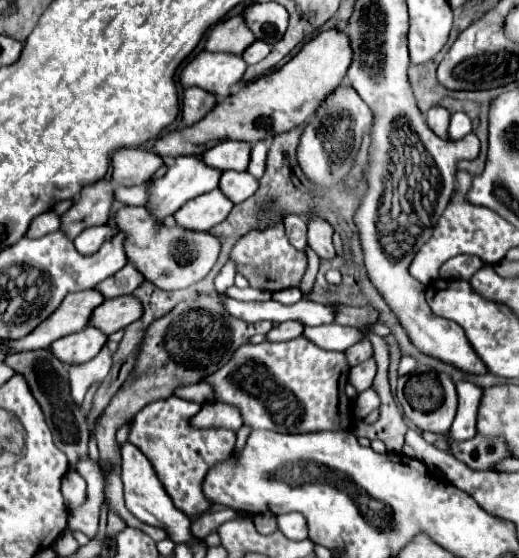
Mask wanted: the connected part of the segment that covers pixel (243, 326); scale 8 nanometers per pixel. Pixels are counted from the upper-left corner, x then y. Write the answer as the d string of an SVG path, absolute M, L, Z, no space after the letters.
M208 294L208 296L194 300L194 302L180 302L174 310L170 310L170 314L162 316L160 320L156 320L148 326L136 368L130 374L130 378L124 382L124 386L116 392L116 396L110 400L110 404L106 406L106 410L100 418L98 430L96 430L100 458L116 464L114 472L104 478L106 480L106 498L110 502L110 506L116 508L118 514L126 520L128 526L144 530L156 542L168 538L166 530L138 522L124 508L122 480L120 480L120 448L118 448L116 438L114 438L116 430L126 420L134 418L134 414L138 410L142 410L148 402L168 398L174 392L174 388L186 386L186 384L196 384L206 374L212 374L222 362L226 362L226 358L230 358L234 348L242 346L242 342L248 342L248 338L252 334L266 334L270 328L272 328L272 322L268 322L268 320L248 324L248 322L242 322L242 320L228 316L226 310L222 310L222 304L214 298L214 294Z

